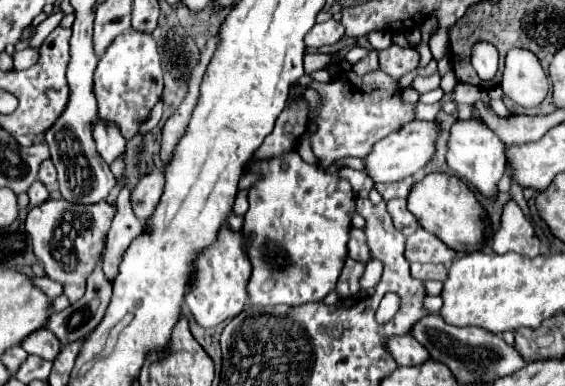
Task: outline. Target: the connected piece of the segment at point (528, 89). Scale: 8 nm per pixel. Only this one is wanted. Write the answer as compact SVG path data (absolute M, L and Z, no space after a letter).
M513 49L505 59L501 89L521 107L537 107L549 93L549 81L531 51Z

